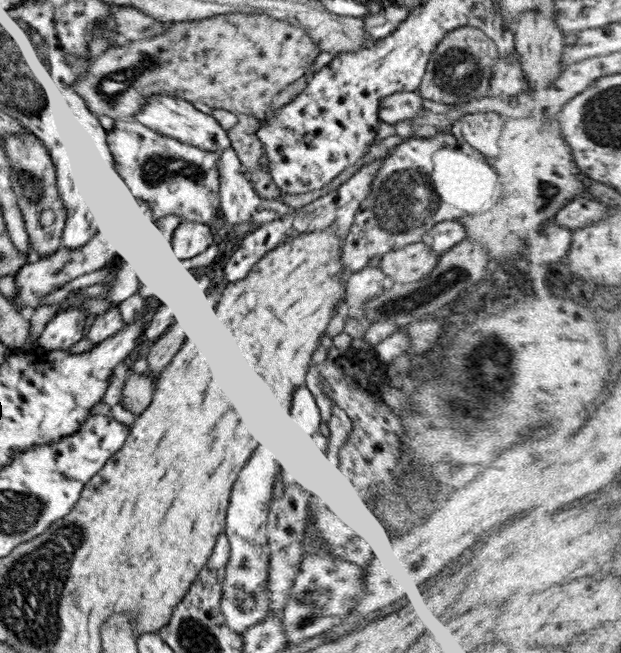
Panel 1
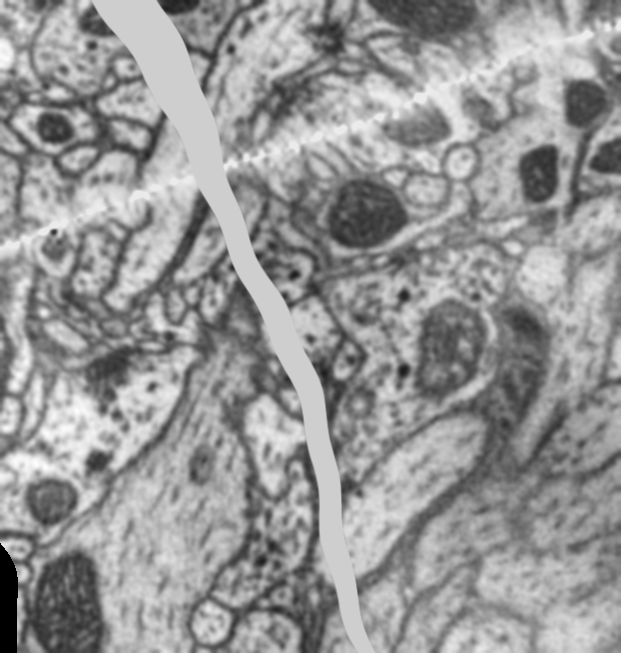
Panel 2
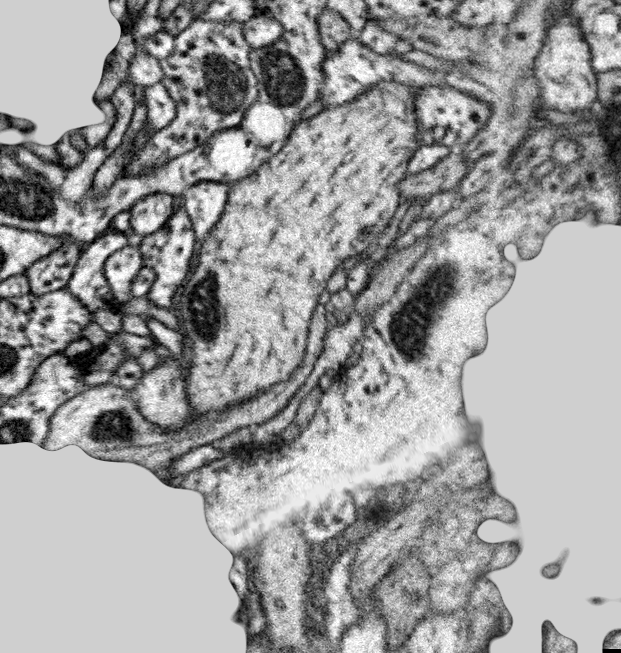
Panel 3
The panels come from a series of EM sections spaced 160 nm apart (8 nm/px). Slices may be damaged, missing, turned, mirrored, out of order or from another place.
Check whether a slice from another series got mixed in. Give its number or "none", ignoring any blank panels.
none

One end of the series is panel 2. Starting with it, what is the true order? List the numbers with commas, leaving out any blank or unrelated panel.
2, 1, 3

